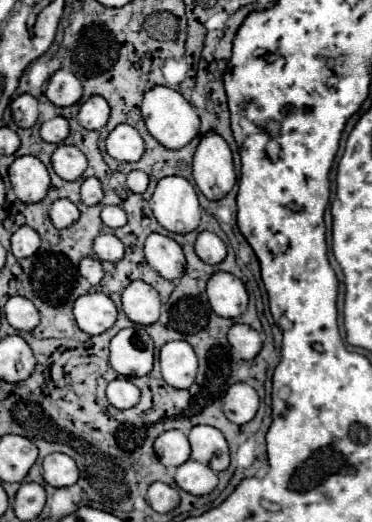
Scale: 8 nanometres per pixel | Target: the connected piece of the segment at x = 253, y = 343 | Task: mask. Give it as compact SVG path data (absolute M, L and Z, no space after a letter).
M233 324L227 332L229 344L241 354L241 358L251 360L261 350L261 336L257 330L253 330L249 324Z

